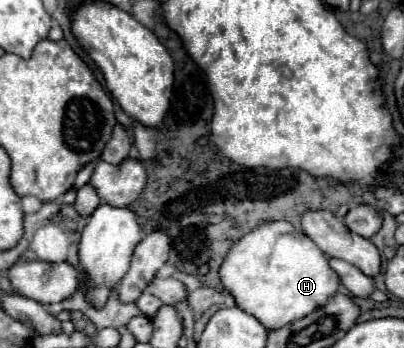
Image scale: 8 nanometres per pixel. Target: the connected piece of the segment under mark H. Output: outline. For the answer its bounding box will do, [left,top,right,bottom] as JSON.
[219,221,339,329]

